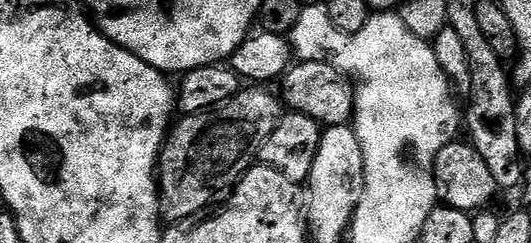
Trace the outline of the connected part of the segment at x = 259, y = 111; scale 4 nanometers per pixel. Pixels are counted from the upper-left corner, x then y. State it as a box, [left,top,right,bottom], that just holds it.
[160,87,284,223]

